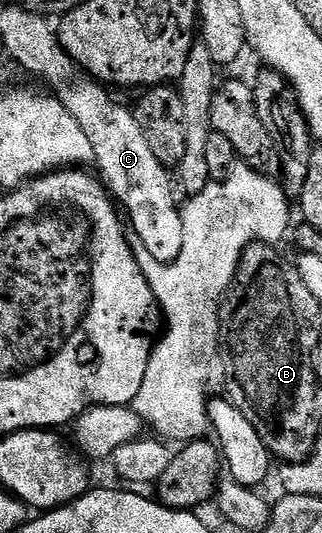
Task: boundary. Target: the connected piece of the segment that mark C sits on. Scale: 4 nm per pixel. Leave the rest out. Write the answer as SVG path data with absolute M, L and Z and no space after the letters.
M80 76L59 94L61 104L73 116L75 123L79 123L83 135L91 143L93 161L101 168L100 176L114 202L123 210L132 236L141 240L142 247L155 260L166 263L176 261L183 247L183 221L179 201L173 198L175 181L170 170L161 165L159 159L155 159L147 139L143 139L136 112L130 106L128 109L113 101L109 94L112 92L104 84L88 76Z

